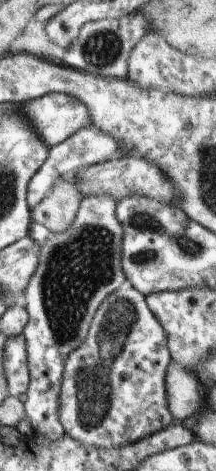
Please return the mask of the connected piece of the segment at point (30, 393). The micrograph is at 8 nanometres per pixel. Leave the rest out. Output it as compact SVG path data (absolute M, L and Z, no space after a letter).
M107 193L90 194L80 200L78 213L72 218L68 228L61 232L48 232L45 240L37 243L37 264L31 273L22 293L22 305L27 313L27 320L21 331L25 339L29 382L25 391L23 408L25 419L32 428L35 438L30 440L42 446L50 446L63 436L63 429L58 421L58 390L62 379L65 357L76 349L87 334L93 313L103 299L116 289L125 279L121 268L122 228L115 214L117 203Z

